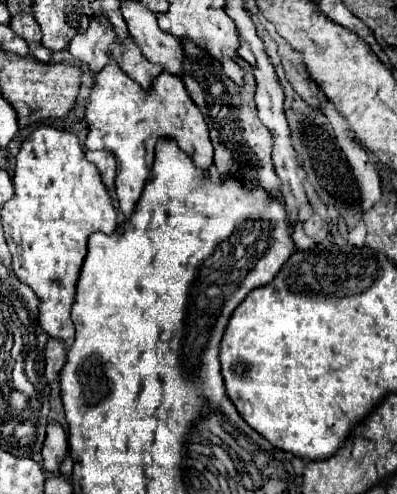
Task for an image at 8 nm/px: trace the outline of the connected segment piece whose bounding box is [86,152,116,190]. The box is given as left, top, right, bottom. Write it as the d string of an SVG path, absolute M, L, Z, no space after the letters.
M86 152L86 158L98 168L102 182L108 190L114 190L114 176L116 176L116 160L110 152Z

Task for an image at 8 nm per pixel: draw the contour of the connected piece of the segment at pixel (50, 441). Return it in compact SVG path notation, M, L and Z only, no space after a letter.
M48 422L46 440L42 446L42 468L52 474L58 474L60 462L62 462L66 450L68 450L68 442L66 442L66 434L64 434L62 426L58 422Z

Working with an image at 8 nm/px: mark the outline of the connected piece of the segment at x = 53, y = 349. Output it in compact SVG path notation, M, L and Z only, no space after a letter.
M48 340L44 348L44 358L46 358L46 380L52 384L58 380L60 370L66 364L66 346L60 340Z

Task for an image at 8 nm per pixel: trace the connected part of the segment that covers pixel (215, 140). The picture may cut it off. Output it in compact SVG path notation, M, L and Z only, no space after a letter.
M184 42L186 48L186 60L184 60L184 74L182 80L186 84L186 90L190 98L196 102L200 112L204 114L204 120L210 130L210 140L214 144L214 164L218 168L218 174L222 180L226 178L240 178L242 184L264 186L266 194L270 198L280 198L280 178L274 172L272 164L272 136L268 128L258 118L258 108L254 102L256 92L256 80L252 74L252 66L238 58L238 64L246 70L244 84L236 86L224 72L218 60L214 60L210 54L206 54L200 46L192 42Z

